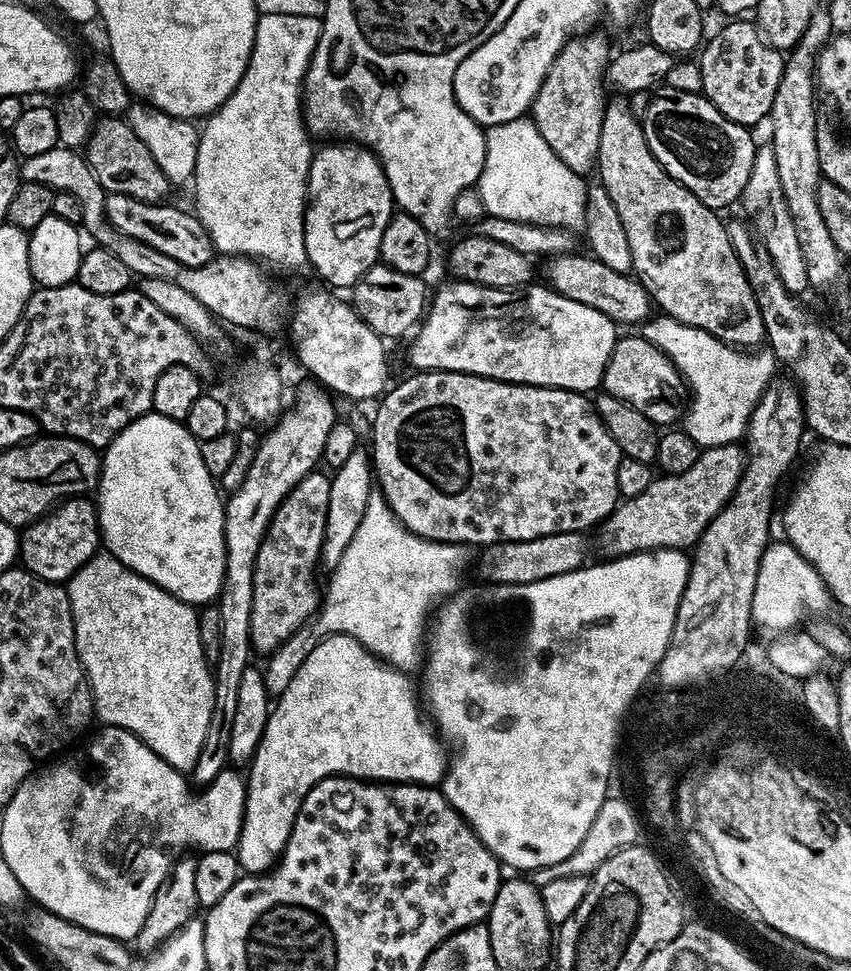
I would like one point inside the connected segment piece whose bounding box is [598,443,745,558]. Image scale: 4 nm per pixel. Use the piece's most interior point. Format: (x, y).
(672, 512)

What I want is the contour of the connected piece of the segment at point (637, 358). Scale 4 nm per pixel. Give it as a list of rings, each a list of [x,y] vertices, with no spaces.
[[[633,334],[633,336],[621,335],[617,339],[614,350],[610,354],[610,362],[606,362],[604,371],[603,391],[610,393],[614,398],[634,406],[638,414],[646,414],[650,422],[657,426],[672,426],[681,419],[682,409],[686,404],[686,385],[684,377],[674,366],[674,362],[658,346],[654,346],[645,336]]]

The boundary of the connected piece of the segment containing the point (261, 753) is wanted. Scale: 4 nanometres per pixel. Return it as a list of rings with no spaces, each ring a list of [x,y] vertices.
[[[328,636],[322,642],[318,642],[318,646],[314,646],[314,650],[310,650],[306,662],[302,662],[302,666],[298,666],[298,674],[294,674],[294,678],[290,678],[290,686],[286,686],[283,694],[271,705],[266,730],[262,734],[258,750],[246,772],[248,793],[244,803],[244,821],[234,849],[241,869],[245,873],[264,874],[276,867],[277,860],[284,853],[284,847],[290,838],[290,830],[294,826],[296,815],[306,798],[306,794],[318,781],[324,780],[328,776],[339,774],[341,776],[351,776],[354,780],[367,780],[381,784],[427,784],[436,786],[443,781],[444,773],[448,771],[450,756],[447,751],[444,753],[444,748],[446,749],[445,741],[438,735],[433,721],[427,715],[422,714],[422,700],[418,695],[417,685],[415,688],[408,676],[411,675],[405,674],[399,668],[392,667],[391,664],[384,663],[349,636]]]

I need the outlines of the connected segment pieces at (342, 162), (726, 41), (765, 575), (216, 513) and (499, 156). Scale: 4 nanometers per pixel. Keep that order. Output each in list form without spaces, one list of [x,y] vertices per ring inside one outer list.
[[[328,142],[324,149],[312,157],[308,171],[308,195],[304,210],[304,245],[311,271],[321,276],[325,285],[333,289],[351,289],[380,260],[382,230],[394,214],[392,191],[380,159],[355,142]]]
[[[748,18],[733,19],[710,40],[698,56],[704,87],[702,95],[736,124],[753,126],[763,116],[765,119],[772,111],[774,94],[784,73],[785,57],[768,45],[759,28]]]
[[[787,542],[769,543],[760,559],[754,586],[753,621],[759,627],[761,624],[771,634],[783,634],[793,631],[799,625],[796,623],[803,618],[807,608],[824,608],[827,604],[830,604],[830,593],[814,566],[806,558],[802,558],[802,554],[798,554],[794,545]]]
[[[151,411],[145,416],[139,416],[136,420],[131,420],[129,424],[125,424],[123,428],[117,432],[116,436],[107,441],[106,447],[103,449],[102,459],[100,462],[100,482],[94,492],[94,503],[96,505],[96,517],[100,523],[100,534],[102,537],[103,547],[109,556],[118,558],[128,568],[132,568],[139,574],[144,576],[150,582],[157,584],[162,590],[166,590],[174,598],[178,598],[182,602],[193,606],[201,606],[200,604],[208,604],[217,599],[220,594],[220,588],[224,585],[224,571],[226,570],[226,542],[224,541],[224,506],[225,501],[220,500],[220,496],[216,493],[218,489],[217,481],[210,474],[210,470],[206,470],[206,466],[202,463],[202,454],[200,453],[200,445],[187,428],[178,420],[171,420],[162,414]]]
[[[522,115],[514,122],[491,125],[484,141],[486,158],[478,189],[487,215],[569,230],[583,225],[588,192],[585,179],[550,150],[531,118]]]

